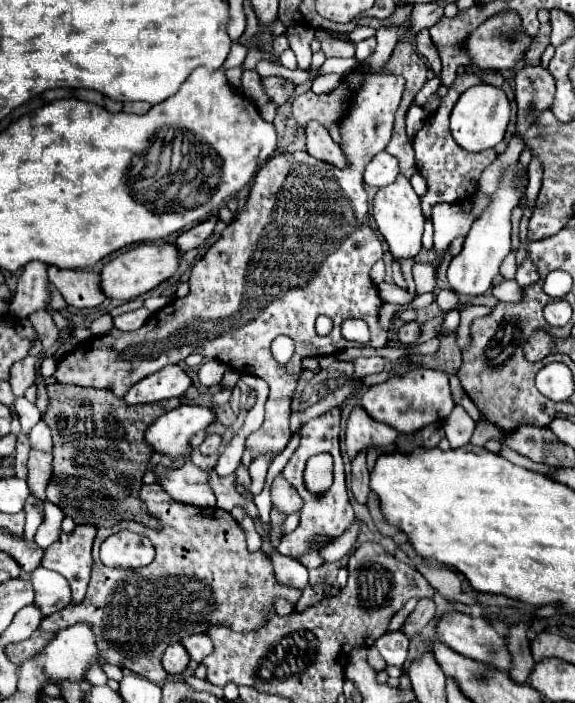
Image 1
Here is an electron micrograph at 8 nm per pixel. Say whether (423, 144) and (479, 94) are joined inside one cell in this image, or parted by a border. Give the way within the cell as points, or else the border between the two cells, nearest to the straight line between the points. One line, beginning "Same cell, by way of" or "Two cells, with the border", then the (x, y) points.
Two cells, with the border (482, 82), (479, 85), (466, 89), (460, 95), (458, 102), (452, 109), (449, 126), (456, 143), (461, 145), (466, 151), (480, 152), (494, 148)

